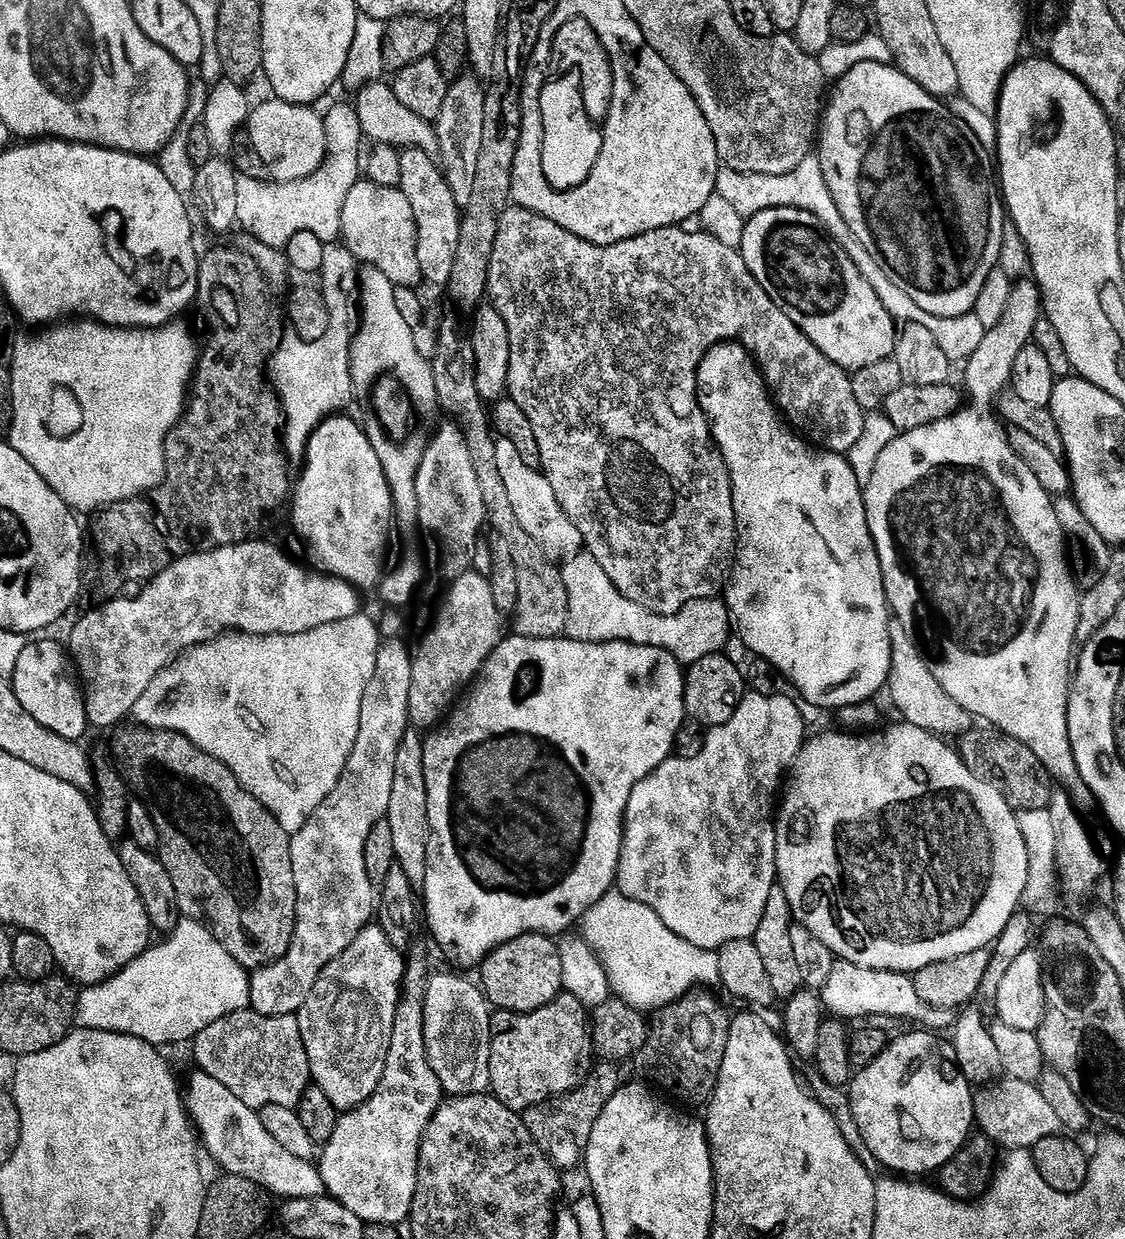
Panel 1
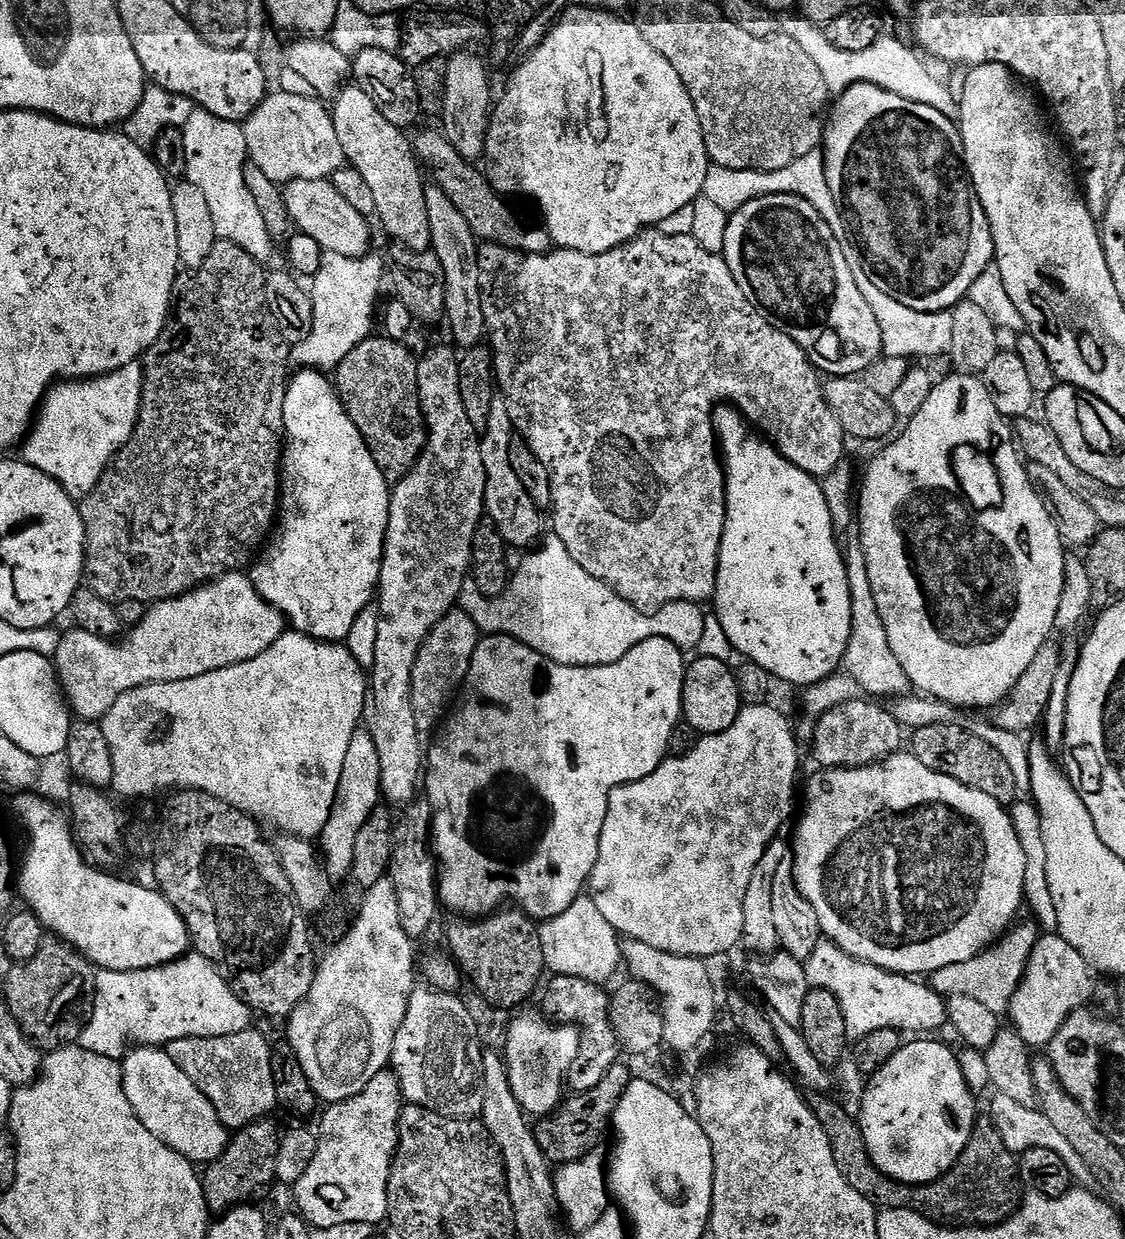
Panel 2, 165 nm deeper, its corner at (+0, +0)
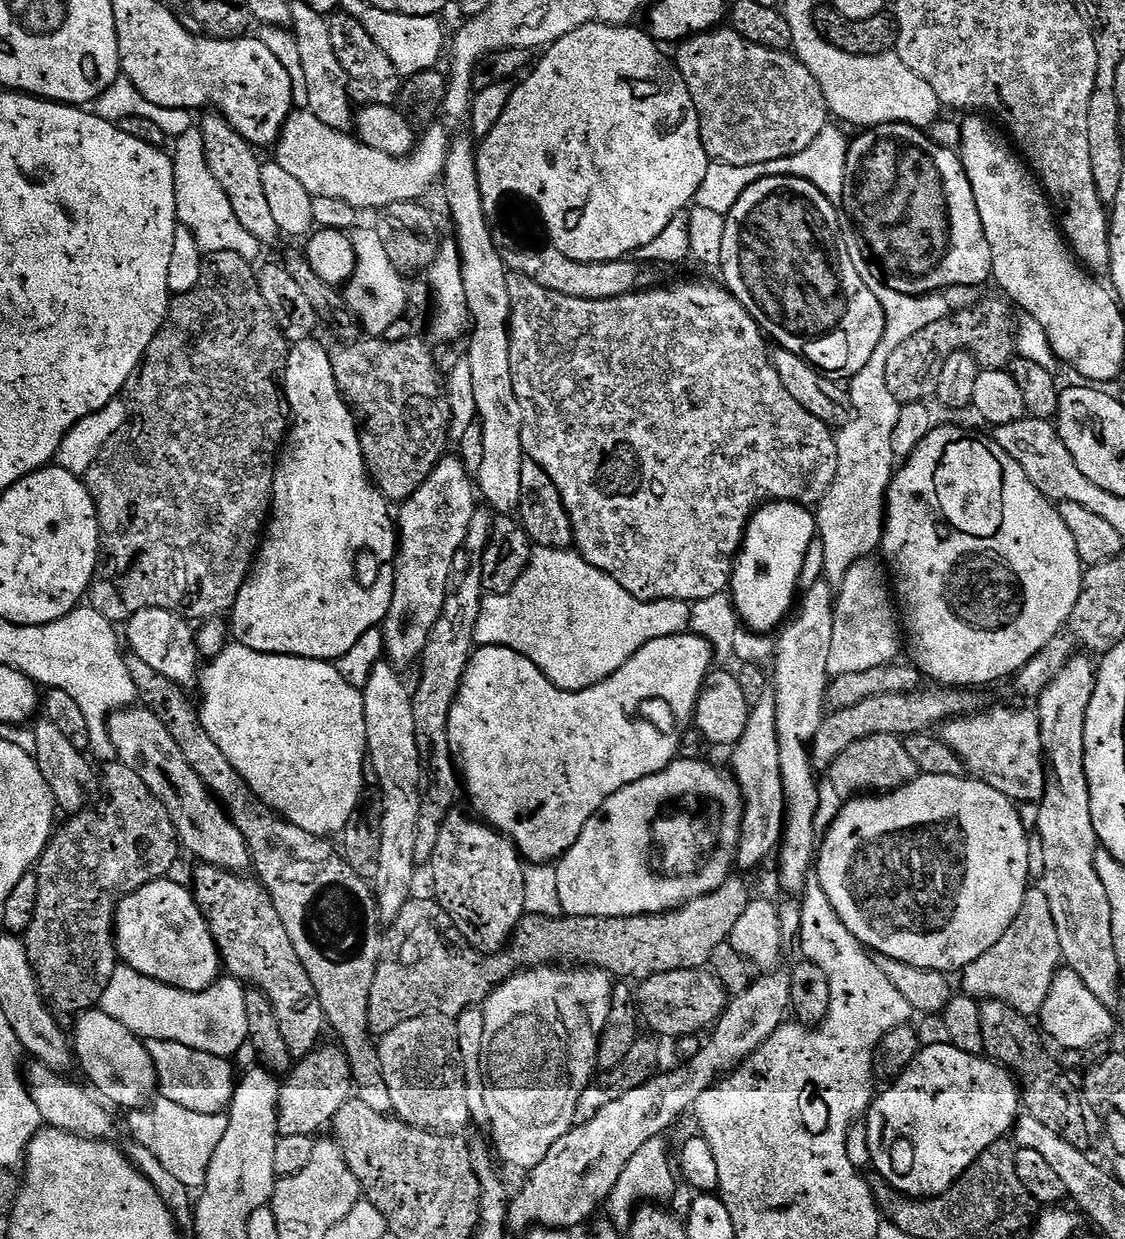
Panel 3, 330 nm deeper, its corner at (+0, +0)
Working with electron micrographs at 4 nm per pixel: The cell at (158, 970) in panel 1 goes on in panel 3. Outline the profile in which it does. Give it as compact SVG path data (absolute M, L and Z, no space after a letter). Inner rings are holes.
M117 966L98 1008L145 1041L169 1040L194 1050L232 1058L243 1044L249 1043L245 989L235 978L221 978L206 990L187 992L146 978L133 968Z

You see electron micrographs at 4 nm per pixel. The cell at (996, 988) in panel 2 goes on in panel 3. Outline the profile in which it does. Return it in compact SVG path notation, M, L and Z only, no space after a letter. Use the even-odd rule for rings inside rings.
M1032 886L1024 895L1018 918L1010 922L1010 930L1006 930L1006 934L1002 934L1002 938L998 938L998 942L994 942L994 946L982 954L982 958L974 958L970 966L963 968L962 992L977 1002L1006 1002L1006 1006L1018 1010L1018 1014L1036 1018L1040 1015L1046 994L1050 994L1050 986L1061 967L1058 930L1054 926L1054 914L1050 914L1049 899L1039 886Z

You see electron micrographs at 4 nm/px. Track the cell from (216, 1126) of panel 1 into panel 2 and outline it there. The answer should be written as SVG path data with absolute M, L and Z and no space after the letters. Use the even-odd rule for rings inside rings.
M160 1046L137 1047L123 1057L122 1067L124 1089L140 1120L165 1144L170 1145L175 1152L182 1153L197 1166L207 1166L217 1160L228 1148L230 1129L220 1116L219 1110L212 1104L208 1095L200 1089L199 1084L193 1080L192 1075L184 1070L178 1062L174 1062L174 1058L170 1058L167 1050Z

